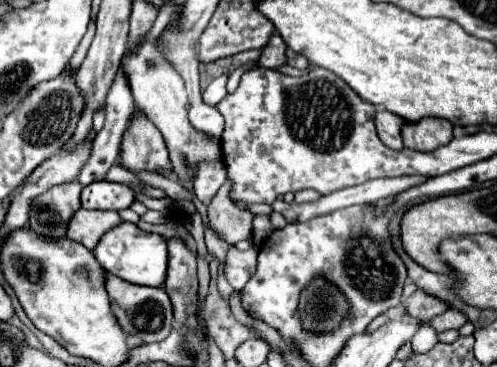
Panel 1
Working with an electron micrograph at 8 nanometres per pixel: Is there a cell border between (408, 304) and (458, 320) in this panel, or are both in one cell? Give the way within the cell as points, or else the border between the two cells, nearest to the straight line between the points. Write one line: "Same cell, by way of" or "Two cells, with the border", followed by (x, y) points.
Two cells, with the border (424, 322), (430, 321), (431, 319), (433, 319), (433, 317), (441, 315), (441, 313), (445, 313), (445, 311), (447, 311), (448, 308)

